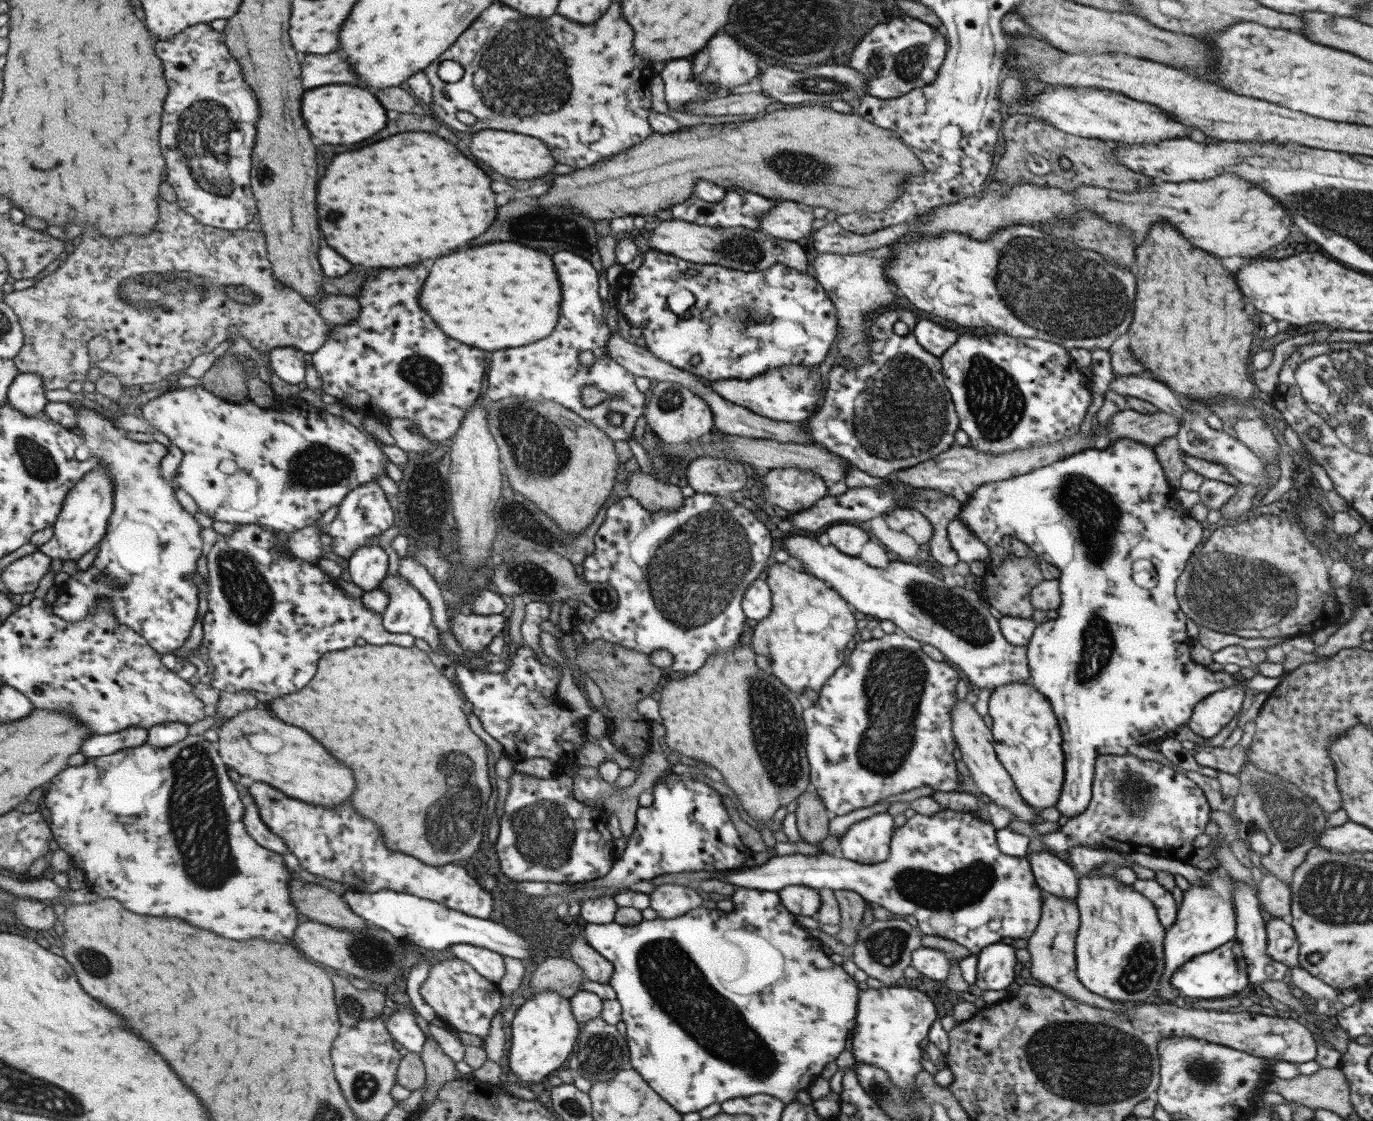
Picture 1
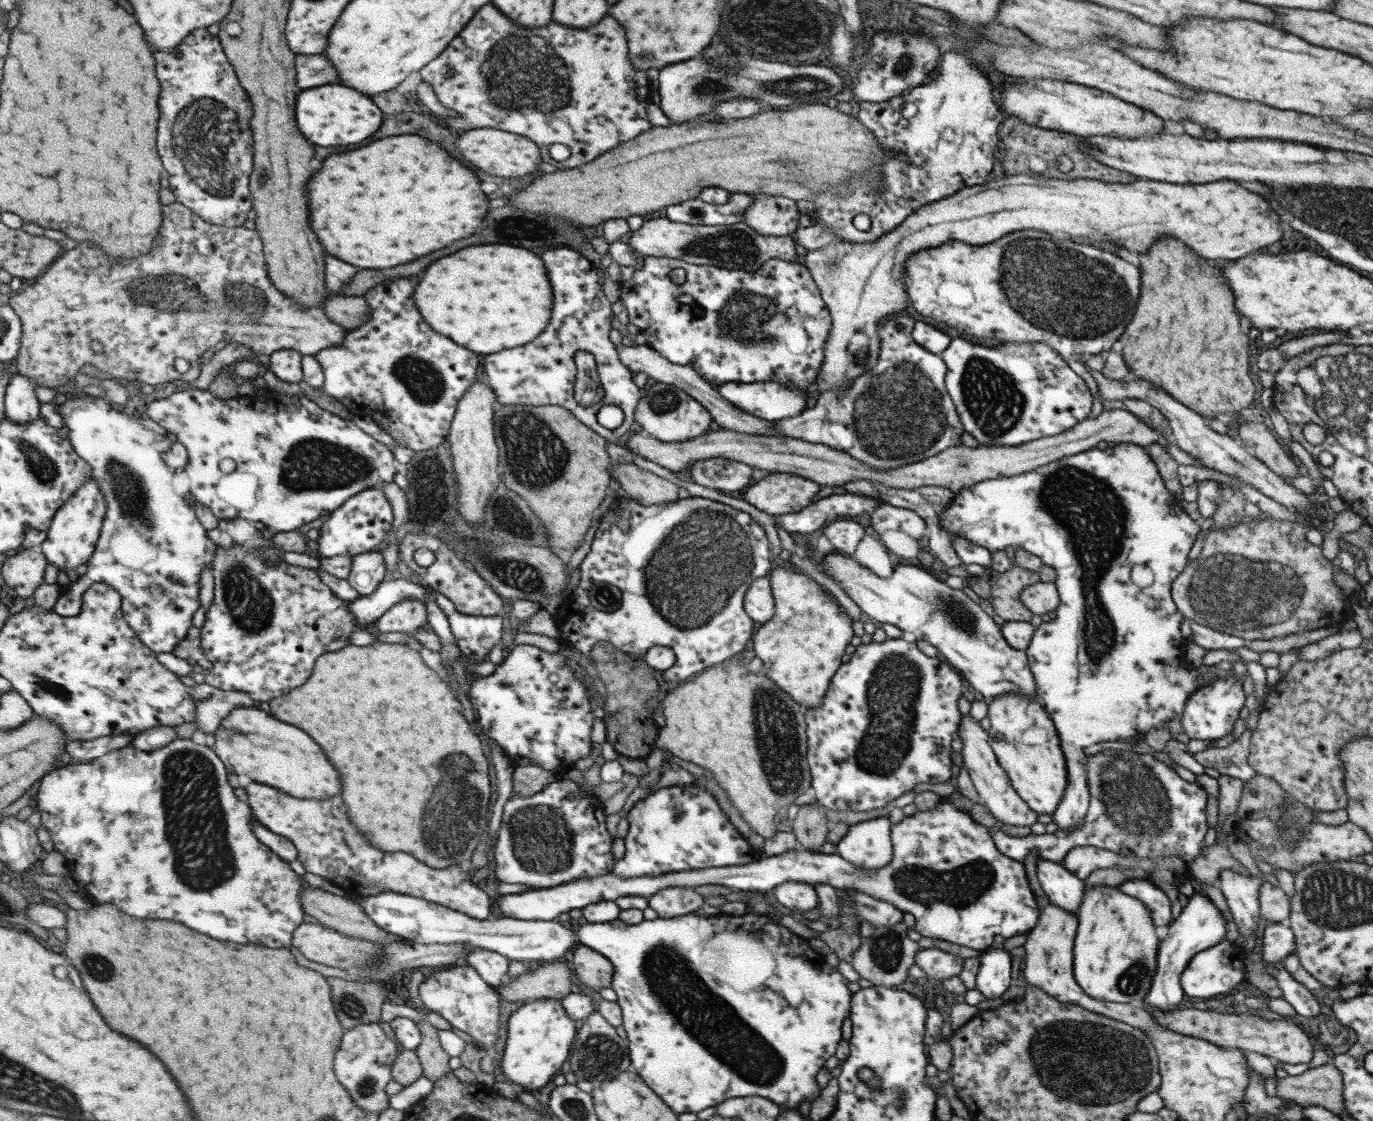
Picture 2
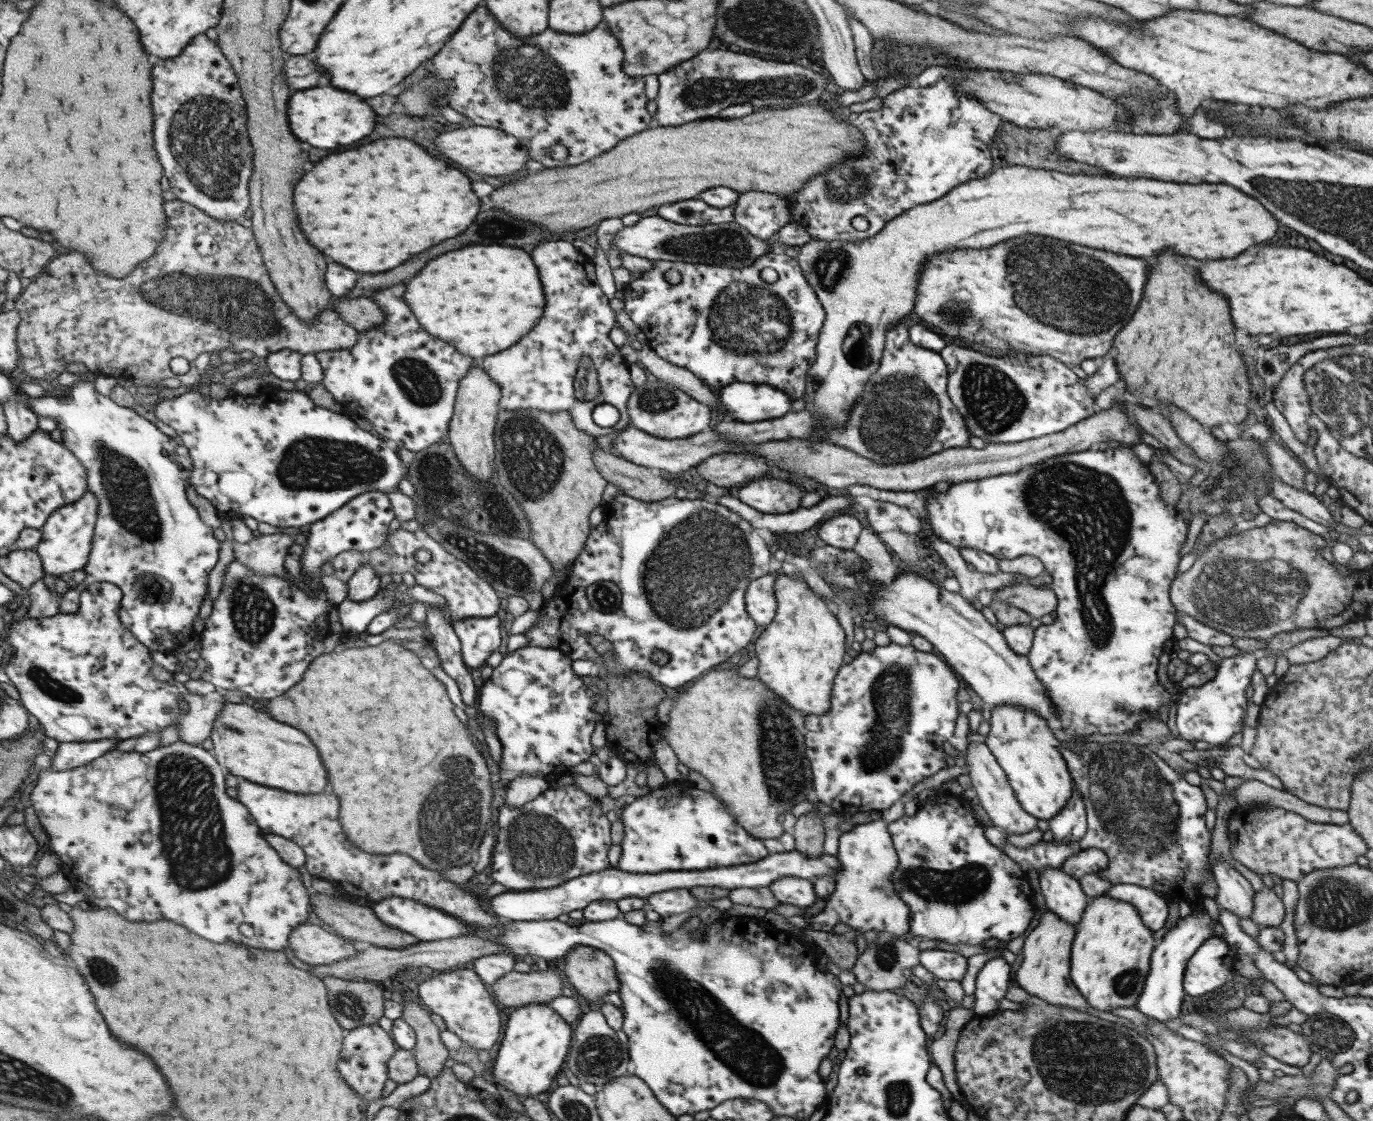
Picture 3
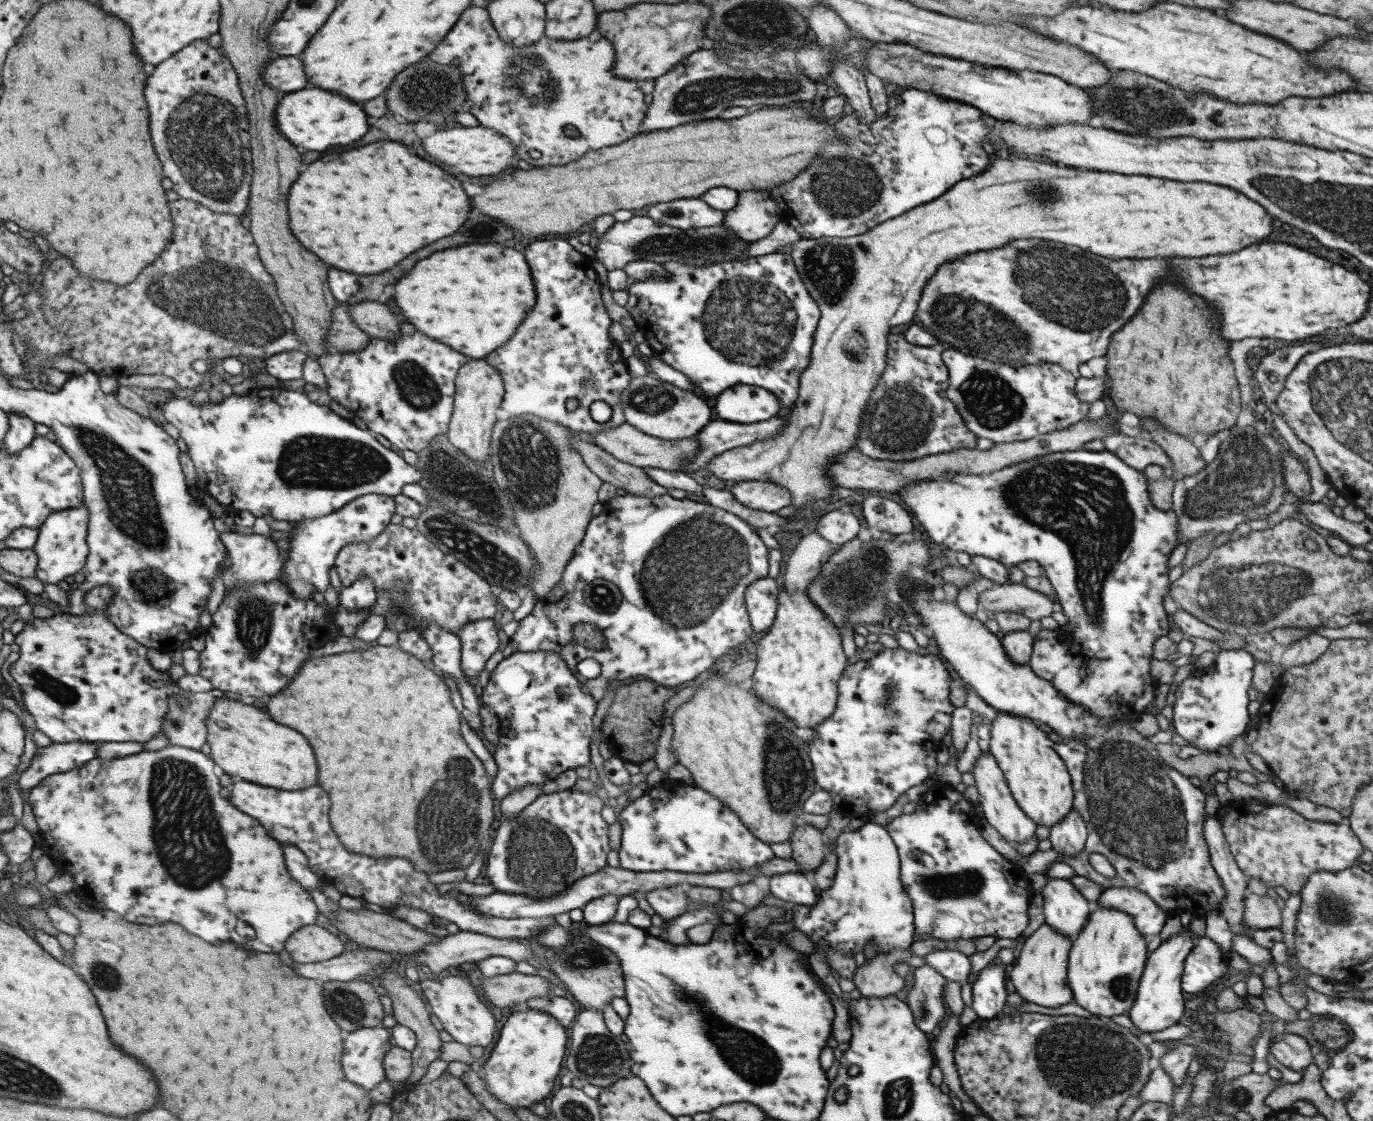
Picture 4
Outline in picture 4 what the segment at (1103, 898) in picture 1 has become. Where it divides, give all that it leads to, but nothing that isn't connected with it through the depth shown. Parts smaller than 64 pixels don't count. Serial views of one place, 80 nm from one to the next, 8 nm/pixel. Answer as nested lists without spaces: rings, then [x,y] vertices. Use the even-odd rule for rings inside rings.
[[[1093,905],[1091,912],[1087,915],[1086,922],[1083,923],[1080,931],[1071,941],[1066,981],[1068,988],[1072,990],[1075,1004],[1083,1007],[1087,1012],[1107,1020],[1116,1014],[1125,1014],[1134,1001],[1138,982],[1148,957],[1147,938],[1140,935],[1140,932],[1135,928],[1132,916],[1111,907]]]

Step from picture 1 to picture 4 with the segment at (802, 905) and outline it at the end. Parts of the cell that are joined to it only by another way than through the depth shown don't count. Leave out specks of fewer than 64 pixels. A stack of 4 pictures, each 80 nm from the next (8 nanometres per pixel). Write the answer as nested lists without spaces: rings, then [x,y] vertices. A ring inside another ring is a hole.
[[[801,872],[777,874],[768,877],[763,883],[769,894],[779,900],[803,906],[812,905],[817,901],[815,885],[807,874]]]

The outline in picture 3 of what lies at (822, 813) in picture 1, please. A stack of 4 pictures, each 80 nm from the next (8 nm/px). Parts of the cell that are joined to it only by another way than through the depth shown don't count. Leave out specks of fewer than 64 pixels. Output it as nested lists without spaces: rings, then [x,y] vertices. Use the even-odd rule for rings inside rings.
[[[807,811],[796,817],[792,835],[795,851],[806,857],[818,857],[823,854],[824,826],[821,815],[816,811]]]

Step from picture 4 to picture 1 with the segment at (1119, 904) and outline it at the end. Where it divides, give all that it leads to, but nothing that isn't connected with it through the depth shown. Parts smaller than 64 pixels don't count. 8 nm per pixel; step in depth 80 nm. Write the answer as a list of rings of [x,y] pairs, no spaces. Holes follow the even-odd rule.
[[[1135,879],[1131,885],[1137,892],[1146,896],[1153,904],[1164,929],[1168,929],[1176,919],[1177,906],[1171,891],[1165,890],[1155,879]]]

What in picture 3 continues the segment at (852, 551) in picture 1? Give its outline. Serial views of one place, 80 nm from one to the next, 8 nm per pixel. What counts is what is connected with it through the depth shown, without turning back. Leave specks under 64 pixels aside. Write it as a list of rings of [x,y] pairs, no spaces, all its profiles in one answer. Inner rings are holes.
[[[838,513],[829,520],[823,520],[817,529],[818,538],[825,544],[843,550],[852,550],[860,532],[859,521],[847,513]]]

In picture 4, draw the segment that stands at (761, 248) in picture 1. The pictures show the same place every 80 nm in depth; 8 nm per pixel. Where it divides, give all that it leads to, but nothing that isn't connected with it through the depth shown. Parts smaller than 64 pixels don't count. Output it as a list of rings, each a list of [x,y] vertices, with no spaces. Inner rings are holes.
[[[633,215],[631,219],[625,222],[617,222],[611,226],[611,229],[607,229],[607,232],[603,233],[601,237],[597,237],[597,245],[595,249],[595,256],[600,260],[601,264],[607,271],[622,269],[627,262],[631,260],[648,260],[651,262],[664,263],[667,261],[682,260],[682,258],[702,258],[706,262],[733,262],[734,260],[742,260],[747,256],[742,256],[742,252],[748,248],[748,242],[739,240],[733,232],[729,232],[725,226],[711,226],[705,228],[689,228],[688,230],[677,230],[677,228],[671,228],[668,224],[654,221],[647,215],[637,216]]]

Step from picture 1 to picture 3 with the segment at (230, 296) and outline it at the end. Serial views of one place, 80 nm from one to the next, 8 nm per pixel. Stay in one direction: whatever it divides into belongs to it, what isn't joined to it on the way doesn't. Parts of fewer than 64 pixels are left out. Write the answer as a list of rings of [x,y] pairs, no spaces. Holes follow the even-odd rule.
[[[175,199],[173,202],[167,204],[167,214],[169,214],[169,226],[167,226],[167,232],[165,238],[160,242],[158,251],[151,256],[151,260],[145,260],[145,264],[141,263],[135,270],[128,274],[125,278],[118,279],[112,277],[108,272],[101,272],[98,268],[95,268],[89,258],[81,252],[71,252],[71,254],[59,255],[52,259],[52,262],[46,267],[46,270],[33,279],[27,288],[23,288],[22,292],[17,296],[13,302],[14,308],[16,308],[22,316],[20,327],[18,330],[18,347],[20,350],[20,368],[23,370],[25,377],[33,381],[45,379],[46,381],[57,380],[63,372],[67,372],[67,366],[71,362],[83,362],[83,354],[87,352],[89,344],[95,344],[95,342],[103,342],[103,340],[111,340],[111,364],[113,368],[117,370],[107,370],[107,374],[99,374],[99,376],[111,376],[121,381],[128,381],[133,377],[144,377],[145,379],[151,380],[163,380],[164,378],[177,378],[181,380],[185,386],[191,386],[201,382],[202,374],[197,370],[195,366],[195,360],[199,356],[203,356],[203,352],[223,352],[223,350],[230,349],[235,353],[243,353],[245,351],[251,352],[258,357],[268,357],[279,351],[295,351],[301,354],[324,354],[328,351],[336,351],[341,349],[348,349],[355,344],[358,339],[358,331],[351,328],[351,325],[342,321],[342,317],[338,315],[332,309],[318,312],[316,319],[312,323],[306,323],[297,313],[293,312],[292,308],[282,299],[281,293],[278,288],[274,285],[274,281],[270,277],[266,262],[262,258],[262,249],[258,243],[258,238],[253,233],[251,228],[245,228],[241,226],[239,222],[231,223],[231,221],[219,221],[212,216],[209,216],[206,212],[203,212],[199,207],[189,204],[180,199]],[[199,234],[210,234],[211,238],[215,240],[215,244],[211,244],[213,248],[209,248],[209,254],[201,254],[201,246],[197,244],[197,236]],[[179,356],[185,358],[190,365],[189,372],[177,375],[171,370],[171,360],[173,358],[179,358]]]

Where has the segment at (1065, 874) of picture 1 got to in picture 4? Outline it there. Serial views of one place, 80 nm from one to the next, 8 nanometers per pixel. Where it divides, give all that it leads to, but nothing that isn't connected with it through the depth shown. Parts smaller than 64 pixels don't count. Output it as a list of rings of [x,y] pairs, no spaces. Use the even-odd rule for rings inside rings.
[[[1047,877],[1039,891],[1043,899],[1044,922],[1057,934],[1070,940],[1075,938],[1091,912],[1091,902],[1085,900],[1069,880],[1062,878]]]

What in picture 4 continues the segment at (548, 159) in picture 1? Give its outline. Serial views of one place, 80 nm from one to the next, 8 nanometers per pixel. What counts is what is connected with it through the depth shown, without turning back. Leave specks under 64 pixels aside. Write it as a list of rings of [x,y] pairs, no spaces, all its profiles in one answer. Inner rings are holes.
[[[483,126],[453,128],[453,130],[439,130],[433,136],[423,138],[423,148],[425,152],[437,162],[455,168],[461,174],[467,176],[489,176],[489,174],[499,174],[507,168],[511,168],[513,160],[518,160],[515,156],[514,146],[505,136],[499,135],[495,130],[484,128]]]

